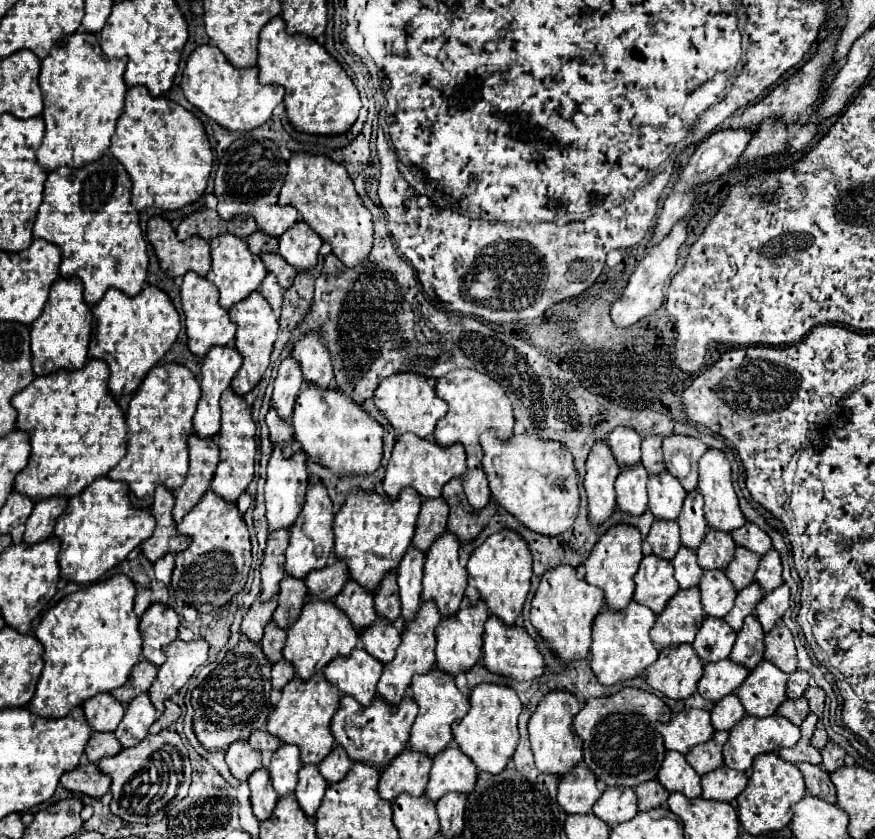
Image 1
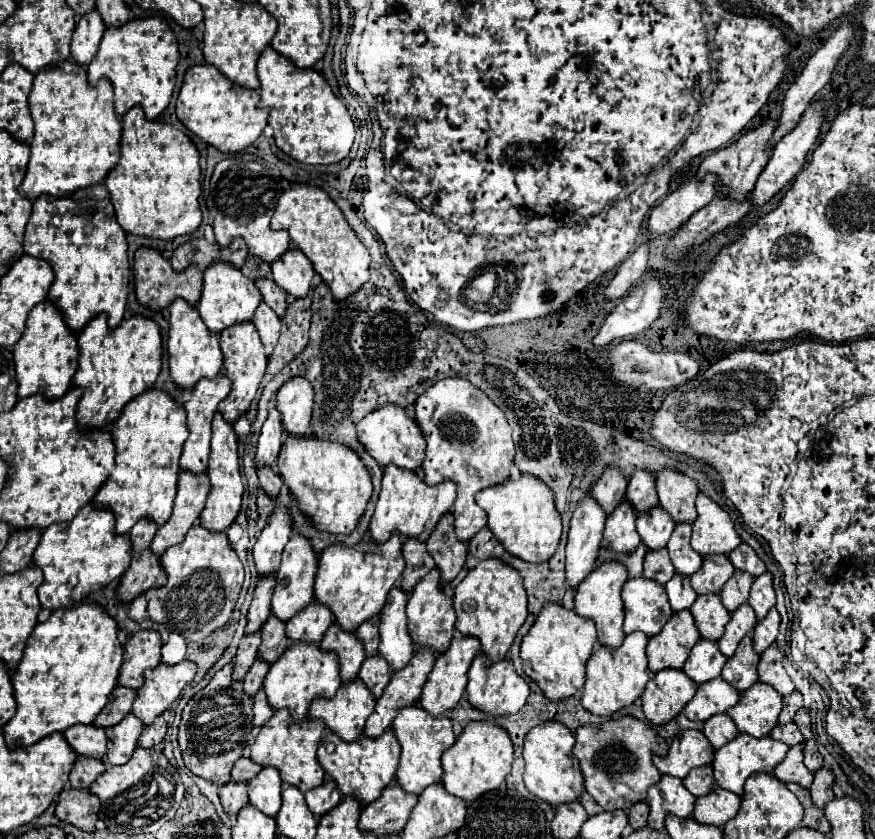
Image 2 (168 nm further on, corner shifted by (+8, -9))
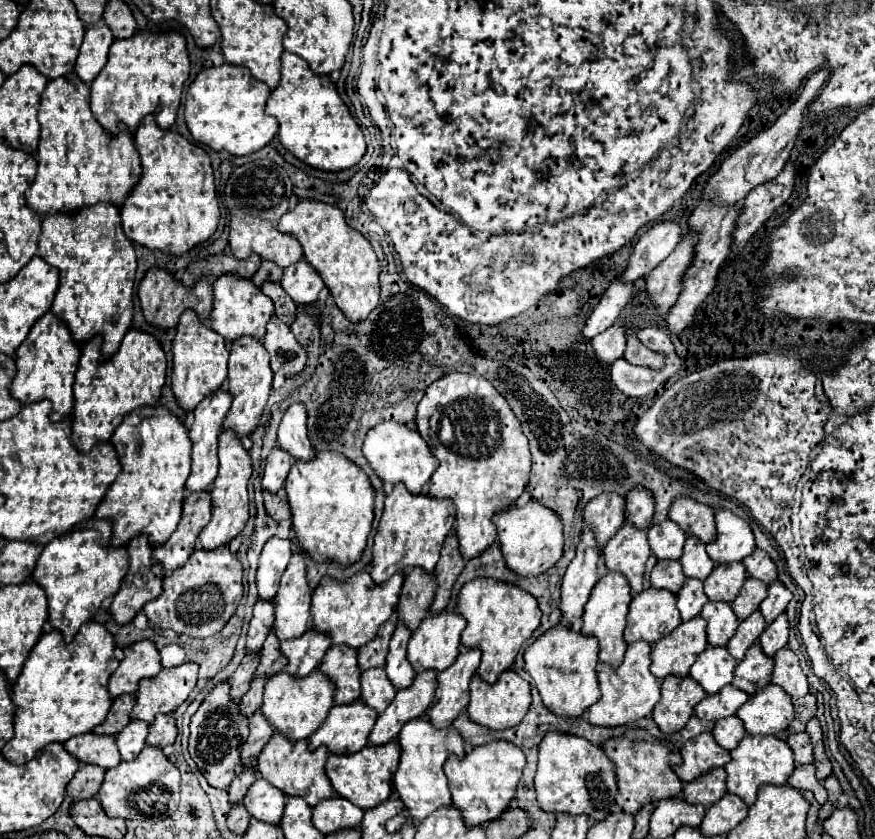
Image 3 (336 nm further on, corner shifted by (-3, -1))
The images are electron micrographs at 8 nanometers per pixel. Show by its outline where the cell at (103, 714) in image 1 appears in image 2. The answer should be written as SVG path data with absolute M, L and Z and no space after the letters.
M72 725L64 731L64 739L78 755L102 759L106 753L106 731L100 727Z

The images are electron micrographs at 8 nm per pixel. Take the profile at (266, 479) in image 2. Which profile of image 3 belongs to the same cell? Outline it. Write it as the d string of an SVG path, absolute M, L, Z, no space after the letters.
M277 491L277 493L263 493L263 501L265 501L265 507L267 507L267 513L273 515L273 519L277 521L283 521L283 519L289 519L291 517L291 511L289 511L289 503L287 503L287 493L285 491Z

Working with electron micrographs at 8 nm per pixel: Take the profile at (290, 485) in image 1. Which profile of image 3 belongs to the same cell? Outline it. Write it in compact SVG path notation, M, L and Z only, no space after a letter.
M271 537L261 555L259 555L259 569L257 569L257 589L259 599L273 599L279 589L279 577L283 575L285 567L291 559L291 541L281 537Z

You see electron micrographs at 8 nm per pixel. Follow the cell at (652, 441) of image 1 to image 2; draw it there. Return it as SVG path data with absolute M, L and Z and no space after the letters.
M636 471L628 483L626 489L626 497L630 501L630 505L636 509L636 515L646 513L648 509L658 505L658 495L656 495L656 485L654 485L654 477L650 473L644 471Z

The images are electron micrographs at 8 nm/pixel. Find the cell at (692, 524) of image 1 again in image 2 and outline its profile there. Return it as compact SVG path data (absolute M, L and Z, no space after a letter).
M678 523L666 547L672 565L680 575L692 575L702 567L702 557L694 553L694 549L690 547L690 535L692 535L692 527L688 523Z

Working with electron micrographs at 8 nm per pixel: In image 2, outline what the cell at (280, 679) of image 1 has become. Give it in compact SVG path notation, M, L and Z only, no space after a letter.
M260 689L260 691L256 693L256 697L254 697L252 713L254 713L254 727L262 727L262 725L274 715L274 711L270 709L270 705L266 703L266 695L264 695L262 689Z

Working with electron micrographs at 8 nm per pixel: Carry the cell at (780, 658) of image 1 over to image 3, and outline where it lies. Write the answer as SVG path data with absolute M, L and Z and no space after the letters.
M789 647L779 649L775 653L773 661L775 661L775 669L773 669L771 683L783 687L793 699L799 699L799 697L809 693L807 677L805 677L805 673L799 667L797 655Z

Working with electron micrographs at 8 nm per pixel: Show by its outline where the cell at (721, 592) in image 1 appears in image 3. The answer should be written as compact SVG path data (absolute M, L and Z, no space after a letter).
M707 601L701 617L707 619L707 641L713 647L727 645L739 627L739 619L727 601Z

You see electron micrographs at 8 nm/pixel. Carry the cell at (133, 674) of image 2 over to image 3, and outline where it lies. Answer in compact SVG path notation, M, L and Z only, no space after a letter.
M137 641L125 647L125 657L121 659L119 669L111 675L109 693L119 697L123 693L135 693L143 677L153 677L163 669L159 649L153 641Z

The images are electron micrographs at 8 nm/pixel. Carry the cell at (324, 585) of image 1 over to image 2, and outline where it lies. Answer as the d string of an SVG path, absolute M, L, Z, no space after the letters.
M312 601L304 611L296 613L296 617L292 617L286 623L286 629L292 641L320 643L330 625L332 625L332 613L324 605Z

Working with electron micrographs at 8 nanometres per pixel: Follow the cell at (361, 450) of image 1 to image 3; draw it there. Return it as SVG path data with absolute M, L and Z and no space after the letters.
M321 451L309 461L295 461L285 481L293 527L307 553L317 561L339 561L343 565L361 557L373 523L375 491L371 479L359 465L337 451Z

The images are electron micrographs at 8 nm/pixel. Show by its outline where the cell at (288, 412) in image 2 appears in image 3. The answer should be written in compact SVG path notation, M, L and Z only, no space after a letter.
M293 403L279 425L279 447L285 449L295 459L311 459L311 443L307 437L307 407L303 403Z

